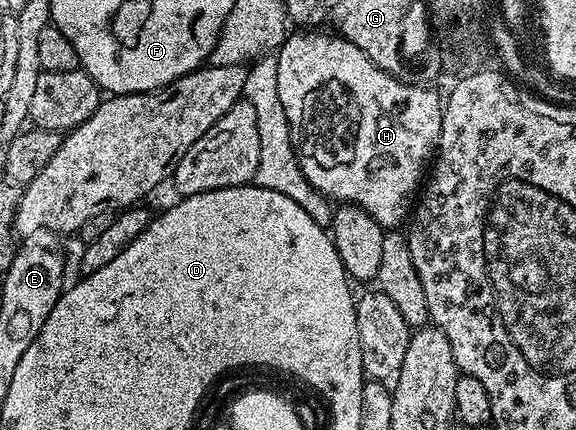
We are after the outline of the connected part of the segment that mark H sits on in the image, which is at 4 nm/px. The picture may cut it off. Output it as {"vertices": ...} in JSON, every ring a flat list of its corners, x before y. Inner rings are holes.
{"vertices":[[327,30,295,31,277,49,275,61,281,106,285,106,297,162,305,178,328,200,355,204,383,229,398,229,399,223,412,215,417,193,438,149,444,101,431,89,434,87,419,82,407,84,382,72,353,42,338,34]]}

